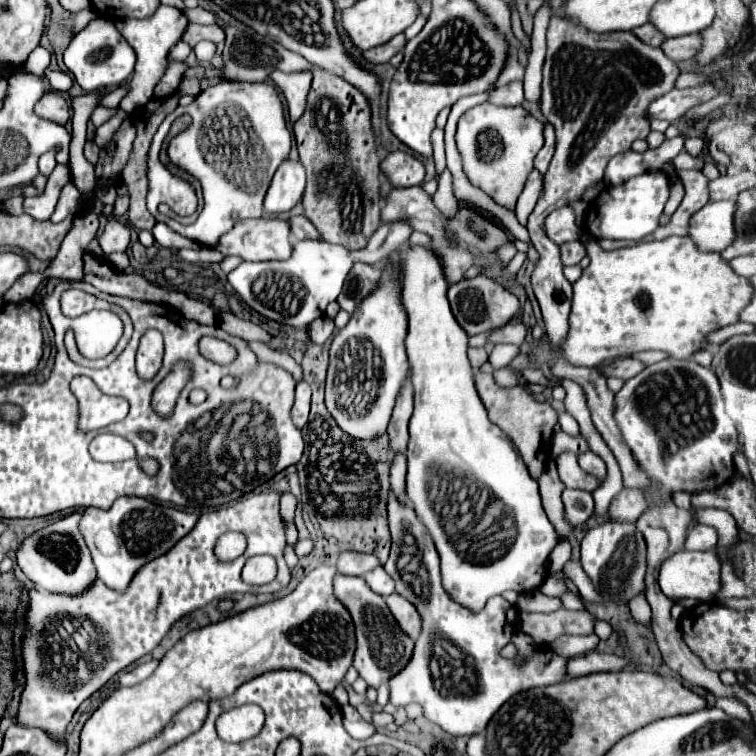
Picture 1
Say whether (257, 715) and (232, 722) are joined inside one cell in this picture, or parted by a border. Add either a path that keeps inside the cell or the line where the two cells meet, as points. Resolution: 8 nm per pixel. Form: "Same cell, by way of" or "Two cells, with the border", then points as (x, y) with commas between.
Same cell, by way of (244, 718)

